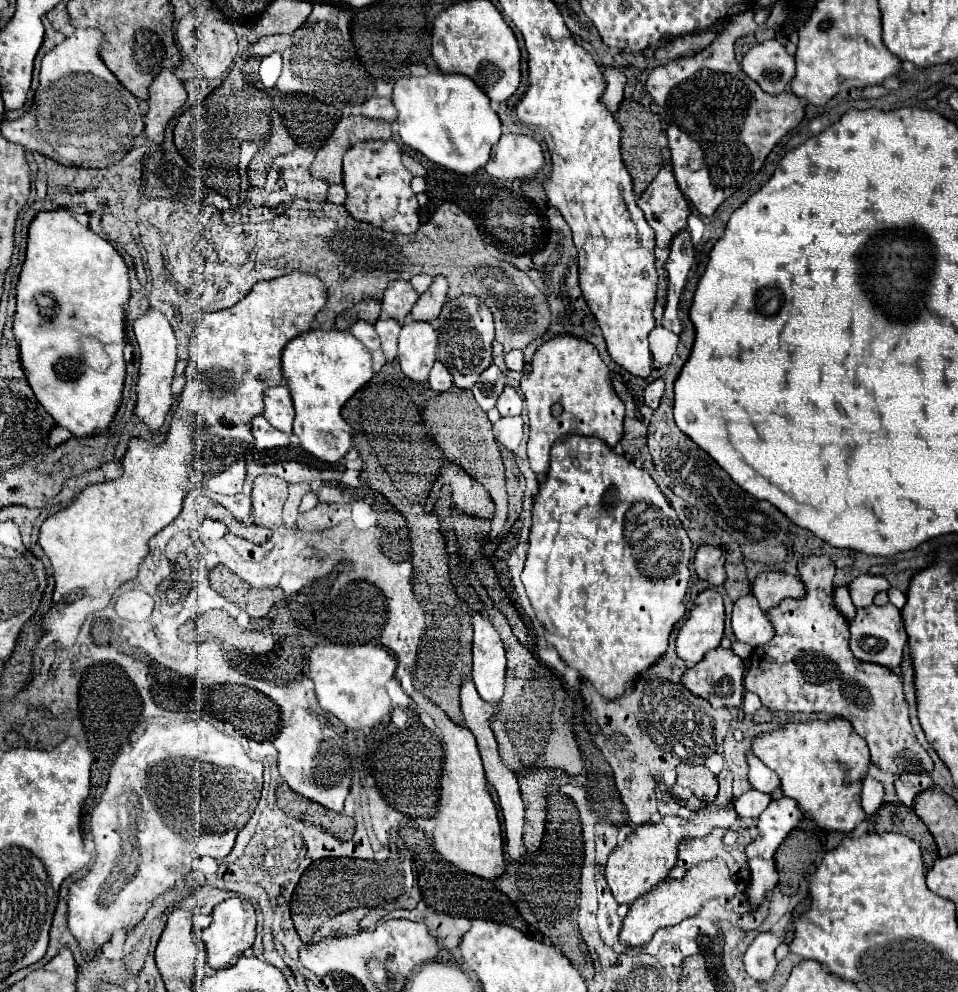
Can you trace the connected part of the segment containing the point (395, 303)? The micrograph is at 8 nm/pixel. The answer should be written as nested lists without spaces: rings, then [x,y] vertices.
[[[395,280],[387,286],[383,294],[383,312],[395,320],[403,320],[411,312],[417,298],[419,294],[415,292],[415,288],[411,288],[407,280]]]

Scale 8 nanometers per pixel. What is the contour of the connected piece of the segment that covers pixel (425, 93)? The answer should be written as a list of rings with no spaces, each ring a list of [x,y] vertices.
[[[435,72],[423,78],[401,78],[393,88],[393,104],[399,112],[397,124],[403,144],[457,174],[485,168],[489,152],[501,136],[499,116],[491,110],[487,94],[463,74]]]

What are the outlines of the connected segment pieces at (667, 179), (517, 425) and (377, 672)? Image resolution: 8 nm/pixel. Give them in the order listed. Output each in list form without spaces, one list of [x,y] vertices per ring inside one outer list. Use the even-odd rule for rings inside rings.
[[[669,162],[663,164],[657,178],[639,196],[637,204],[643,210],[647,224],[653,228],[659,248],[669,248],[673,236],[687,228],[691,210],[675,182]]]
[[[519,416],[501,418],[497,424],[493,424],[493,432],[499,444],[503,444],[511,452],[517,452],[523,440],[523,420]]]
[[[318,644],[309,654],[309,678],[315,684],[317,702],[349,728],[371,728],[391,714],[391,698],[385,684],[397,668],[395,656],[375,644]]]

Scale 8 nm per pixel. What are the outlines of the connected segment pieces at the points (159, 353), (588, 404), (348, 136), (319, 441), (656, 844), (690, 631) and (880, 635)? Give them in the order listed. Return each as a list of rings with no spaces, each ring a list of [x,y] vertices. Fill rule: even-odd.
[[[149,308],[141,316],[135,318],[133,332],[139,342],[141,350],[141,366],[139,366],[139,380],[137,380],[137,406],[135,414],[153,430],[157,432],[165,420],[165,414],[171,408],[173,394],[171,394],[171,382],[175,378],[175,364],[177,364],[177,338],[175,332],[165,318],[163,312]]]
[[[557,336],[545,342],[535,352],[531,372],[521,378],[521,392],[525,396],[531,426],[527,456],[531,470],[537,476],[547,476],[551,446],[569,434],[595,436],[609,448],[615,448],[623,438],[625,406],[611,386],[607,364],[601,360],[595,346],[581,338]],[[553,404],[561,404],[563,412],[559,416],[553,416]]]
[[[345,116],[333,130],[333,134],[319,148],[311,176],[325,180],[327,184],[341,184],[341,158],[347,148],[359,140],[387,140],[391,138],[391,124],[385,120],[367,120],[367,116]]]
[[[313,328],[293,338],[281,356],[283,378],[293,396],[293,434],[301,446],[323,462],[337,462],[351,448],[351,426],[343,420],[343,404],[373,378],[371,352],[351,336],[349,330]]]
[[[723,770],[719,774],[719,794],[715,802],[709,808],[705,818],[677,818],[677,816],[667,816],[659,822],[647,822],[639,826],[635,832],[631,832],[625,842],[617,844],[615,850],[609,854],[607,866],[605,866],[605,878],[607,884],[619,904],[631,904],[645,892],[649,892],[655,884],[667,878],[669,870],[677,862],[677,852],[679,844],[689,840],[689,838],[703,838],[709,836],[715,828],[731,828],[737,822],[737,812],[729,806],[731,802],[731,774]]]
[[[715,588],[703,590],[689,612],[689,620],[677,636],[677,654],[687,666],[695,666],[709,650],[717,648],[723,638],[725,610],[723,598]]]
[[[871,604],[867,608],[857,608],[857,614],[851,620],[849,628],[851,628],[851,650],[855,658],[865,662],[875,662],[885,668],[897,668],[901,664],[907,634],[903,628],[901,612],[893,604],[885,604],[885,606]]]

